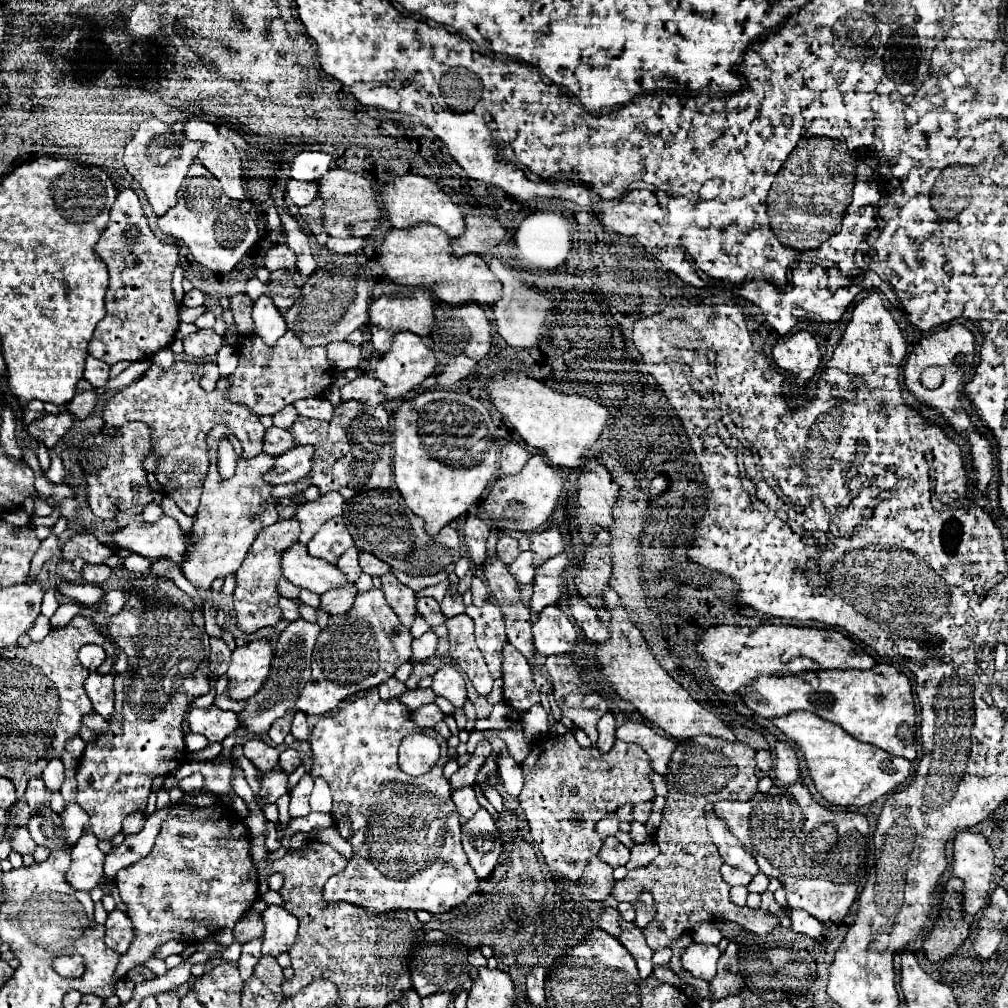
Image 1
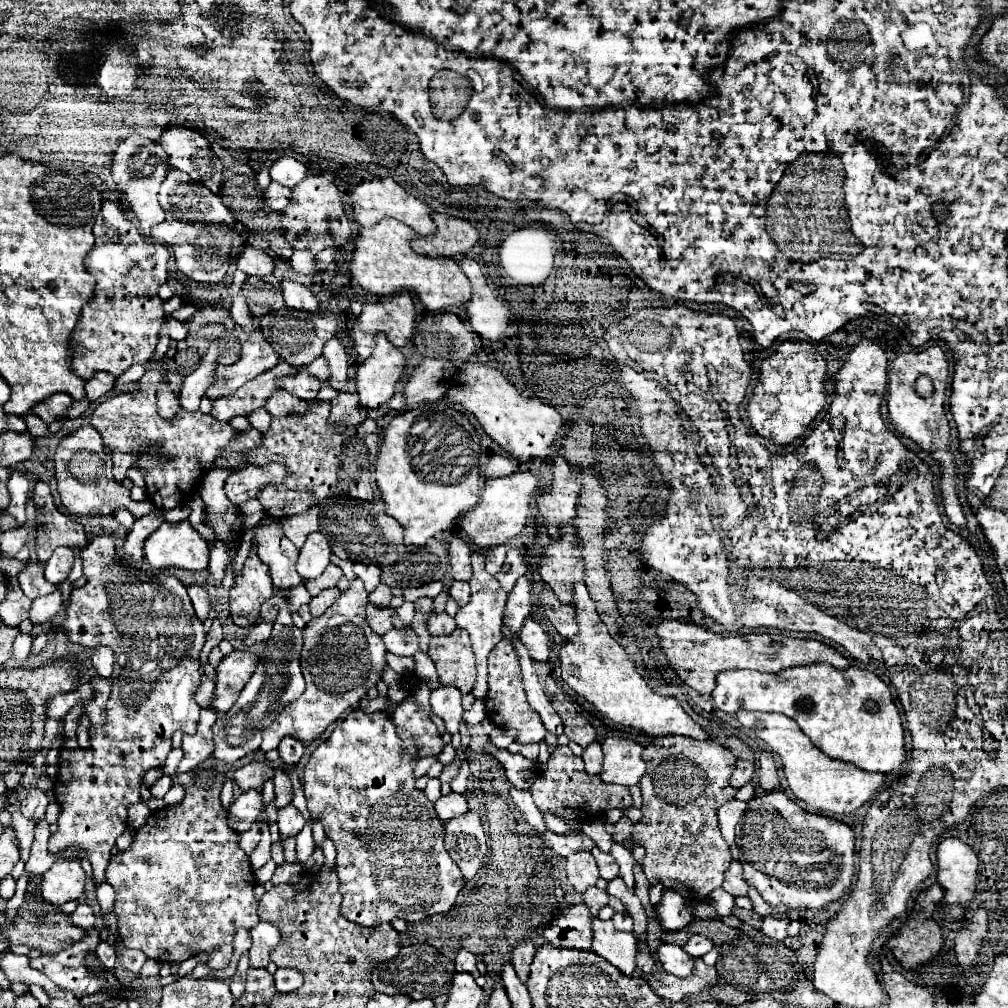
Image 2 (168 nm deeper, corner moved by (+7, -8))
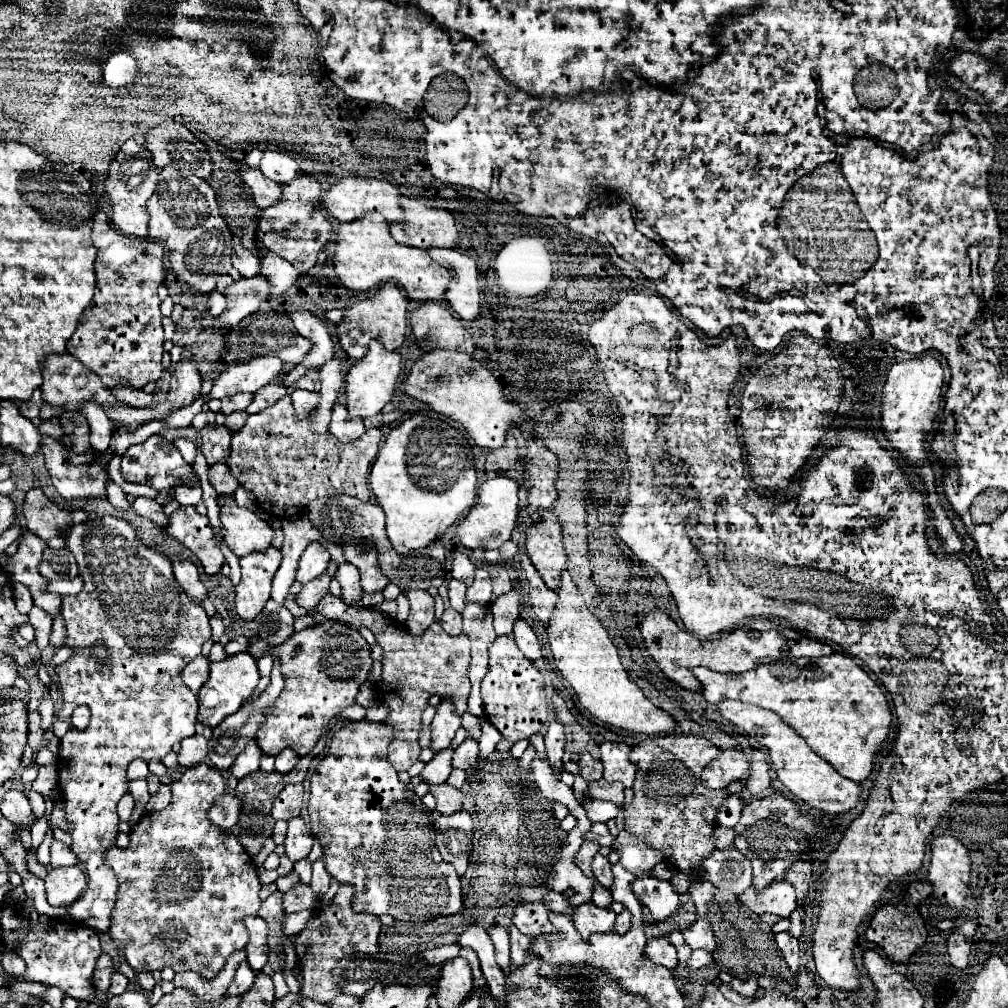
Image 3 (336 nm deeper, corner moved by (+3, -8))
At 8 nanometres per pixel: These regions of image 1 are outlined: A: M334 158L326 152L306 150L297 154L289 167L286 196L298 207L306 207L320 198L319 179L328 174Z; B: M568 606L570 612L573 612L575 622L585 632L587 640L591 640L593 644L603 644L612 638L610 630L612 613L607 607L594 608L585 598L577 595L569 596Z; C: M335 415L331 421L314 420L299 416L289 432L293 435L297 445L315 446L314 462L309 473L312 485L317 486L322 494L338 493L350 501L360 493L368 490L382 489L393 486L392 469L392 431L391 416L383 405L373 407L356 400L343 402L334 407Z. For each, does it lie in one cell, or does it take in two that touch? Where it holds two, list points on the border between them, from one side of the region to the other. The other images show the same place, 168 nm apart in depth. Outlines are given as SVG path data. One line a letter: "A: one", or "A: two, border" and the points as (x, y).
A: two, border (288, 176), (294, 179), (317, 181)
B: one
C: one

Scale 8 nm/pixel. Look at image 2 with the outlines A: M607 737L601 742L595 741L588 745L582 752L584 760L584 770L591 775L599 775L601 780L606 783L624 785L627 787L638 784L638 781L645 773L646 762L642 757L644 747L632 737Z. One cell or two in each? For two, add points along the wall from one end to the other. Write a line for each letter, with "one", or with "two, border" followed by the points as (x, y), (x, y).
A: two, border (600, 742), (602, 765), (599, 774)

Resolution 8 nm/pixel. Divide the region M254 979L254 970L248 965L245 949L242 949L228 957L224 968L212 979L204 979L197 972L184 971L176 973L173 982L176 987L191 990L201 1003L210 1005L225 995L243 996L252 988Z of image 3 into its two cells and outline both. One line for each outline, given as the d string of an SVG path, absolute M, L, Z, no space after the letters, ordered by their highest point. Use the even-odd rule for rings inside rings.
M245 949L228 957L224 968L212 979L204 979L197 972L184 971L176 973L173 982L176 987L191 990L201 1003L210 1005L227 995L230 983L232 983L234 975L236 975L237 966L242 961L246 961Z
M248 961L240 962L236 969L236 975L234 975L232 983L230 983L227 990L227 995L233 997L243 996L245 992L252 988L254 979L254 970L248 965Z

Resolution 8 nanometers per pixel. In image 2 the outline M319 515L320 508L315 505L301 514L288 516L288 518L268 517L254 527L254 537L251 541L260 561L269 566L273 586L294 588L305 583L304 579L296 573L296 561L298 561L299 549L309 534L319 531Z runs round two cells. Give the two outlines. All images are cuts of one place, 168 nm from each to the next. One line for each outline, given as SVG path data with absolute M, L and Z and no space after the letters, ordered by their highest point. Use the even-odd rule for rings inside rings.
M315 505L301 514L279 519L279 522L282 525L286 537L300 549L311 532L319 531L319 515L320 508Z
M279 519L258 522L251 541L260 561L269 566L273 586L294 588L305 583L296 573L299 548L286 537Z

